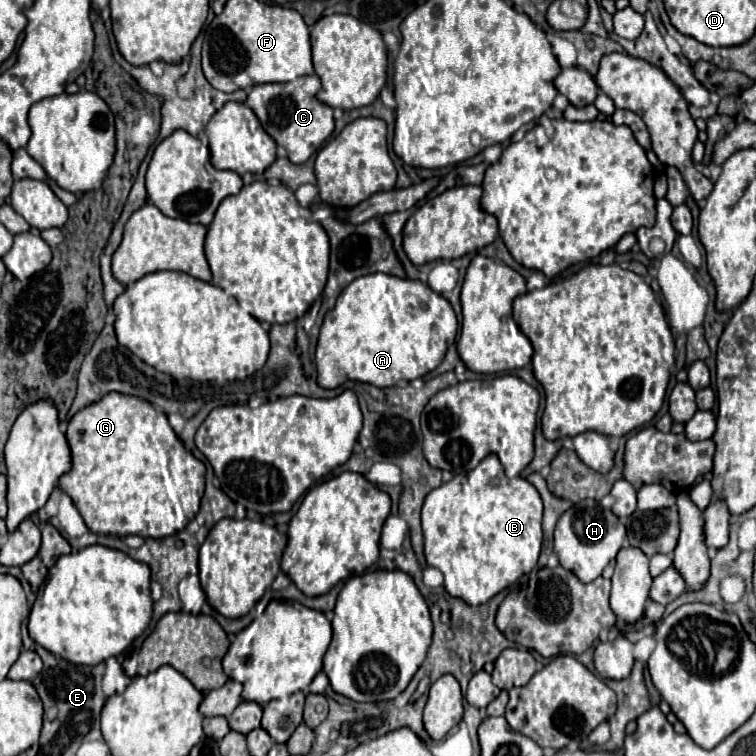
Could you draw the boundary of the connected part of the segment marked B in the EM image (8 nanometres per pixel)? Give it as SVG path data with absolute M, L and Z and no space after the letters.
M490 454L486 456L474 470L470 472L464 472L464 474L456 474L450 482L442 484L440 488L434 488L426 500L424 500L424 506L422 506L422 530L424 530L424 554L426 554L426 562L428 566L434 566L438 568L442 574L444 574L444 588L448 590L450 596L456 596L456 598L462 598L466 604L470 606L478 606L478 604L484 604L488 602L492 596L496 596L498 592L502 592L504 588L508 588L510 584L514 584L520 576L528 574L536 562L538 562L538 554L540 554L540 546L542 546L542 500L540 500L540 494L536 492L536 488L532 488L532 484L528 484L526 478L522 476L516 476L516 478L508 478L504 474L504 468L498 460L496 454Z

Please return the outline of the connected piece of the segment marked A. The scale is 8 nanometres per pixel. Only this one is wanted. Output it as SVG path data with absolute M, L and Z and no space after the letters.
M384 272L360 276L340 292L336 306L324 316L316 348L318 384L322 388L338 388L346 380L358 380L386 388L394 386L398 380L422 378L440 364L448 346L454 342L456 332L458 318L452 304L438 292L432 292L428 284Z

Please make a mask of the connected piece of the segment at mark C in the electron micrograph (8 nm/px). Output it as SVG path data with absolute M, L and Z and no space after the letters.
M310 74L286 84L258 84L248 92L246 104L254 110L260 124L276 140L276 144L286 148L288 158L294 164L306 162L314 152L322 148L322 144L334 132L332 108L316 98L318 90L320 78L316 74Z

